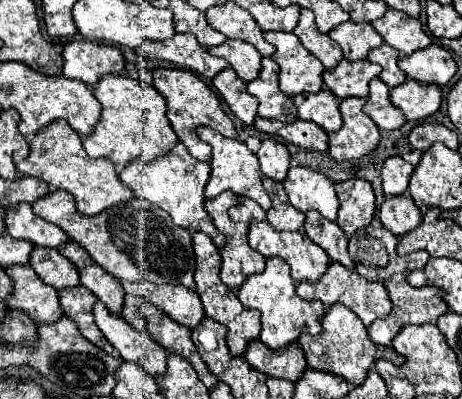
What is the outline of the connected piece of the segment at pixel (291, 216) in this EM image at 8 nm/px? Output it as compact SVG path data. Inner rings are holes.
M267 176L263 178L263 188L265 192L269 194L273 206L271 210L267 212L267 220L269 224L283 232L283 230L289 230L289 232L299 232L303 230L303 222L305 222L305 214L299 212L297 208L293 208L293 204L289 202L285 190L283 190L283 184L281 182L273 182L269 180Z

